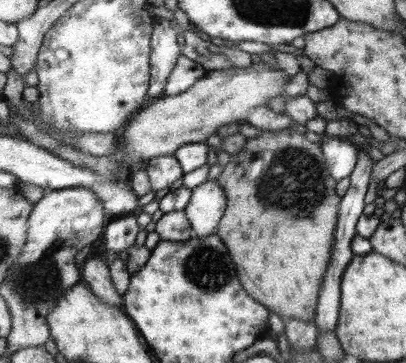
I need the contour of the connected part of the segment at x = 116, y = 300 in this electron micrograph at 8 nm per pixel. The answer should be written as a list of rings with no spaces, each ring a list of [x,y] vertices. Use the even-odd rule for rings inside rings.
[[[96,254],[82,263],[84,282],[106,304],[122,307],[123,297],[117,293],[110,276],[109,263],[105,259],[104,255]]]

